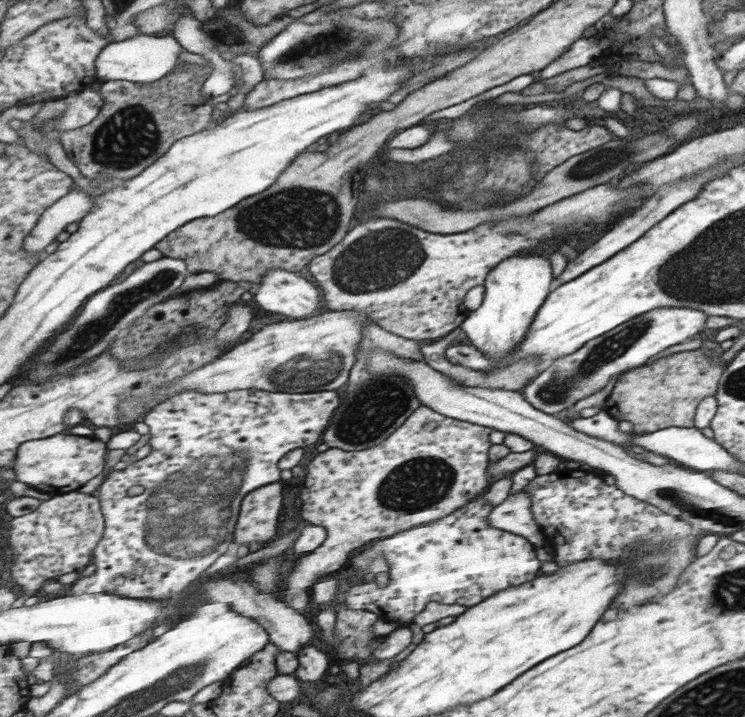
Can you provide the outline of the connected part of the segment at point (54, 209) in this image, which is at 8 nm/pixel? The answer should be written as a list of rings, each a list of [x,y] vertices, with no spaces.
[[[79,188],[63,196],[44,212],[33,232],[24,239],[26,254],[45,257],[45,248],[53,244],[69,224],[78,223],[87,212],[92,210],[93,199]]]

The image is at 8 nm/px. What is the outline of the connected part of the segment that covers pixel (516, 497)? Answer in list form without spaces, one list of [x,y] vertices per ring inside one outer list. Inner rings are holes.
[[[525,490],[515,494],[509,494],[496,507],[492,507],[492,512],[488,516],[489,524],[493,528],[511,532],[517,536],[523,536],[535,546],[543,544],[542,532],[537,528],[537,524],[532,518],[529,503],[531,498]]]

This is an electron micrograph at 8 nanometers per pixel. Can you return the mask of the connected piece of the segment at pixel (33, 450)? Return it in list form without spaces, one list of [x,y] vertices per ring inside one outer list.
[[[67,430],[63,433],[47,438],[47,440],[30,440],[29,444],[23,443],[16,457],[17,466],[13,466],[15,478],[31,484],[39,490],[47,488],[69,488],[77,491],[79,486],[85,486],[89,480],[97,478],[105,470],[107,460],[107,439],[104,434],[99,436],[69,436]]]

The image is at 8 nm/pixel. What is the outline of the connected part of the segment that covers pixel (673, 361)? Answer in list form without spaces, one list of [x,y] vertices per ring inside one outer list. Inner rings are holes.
[[[702,349],[677,352],[620,375],[602,410],[615,420],[631,422],[635,434],[649,434],[667,426],[689,428],[693,426],[693,412],[699,400],[714,396],[717,388],[717,366],[705,362]]]

